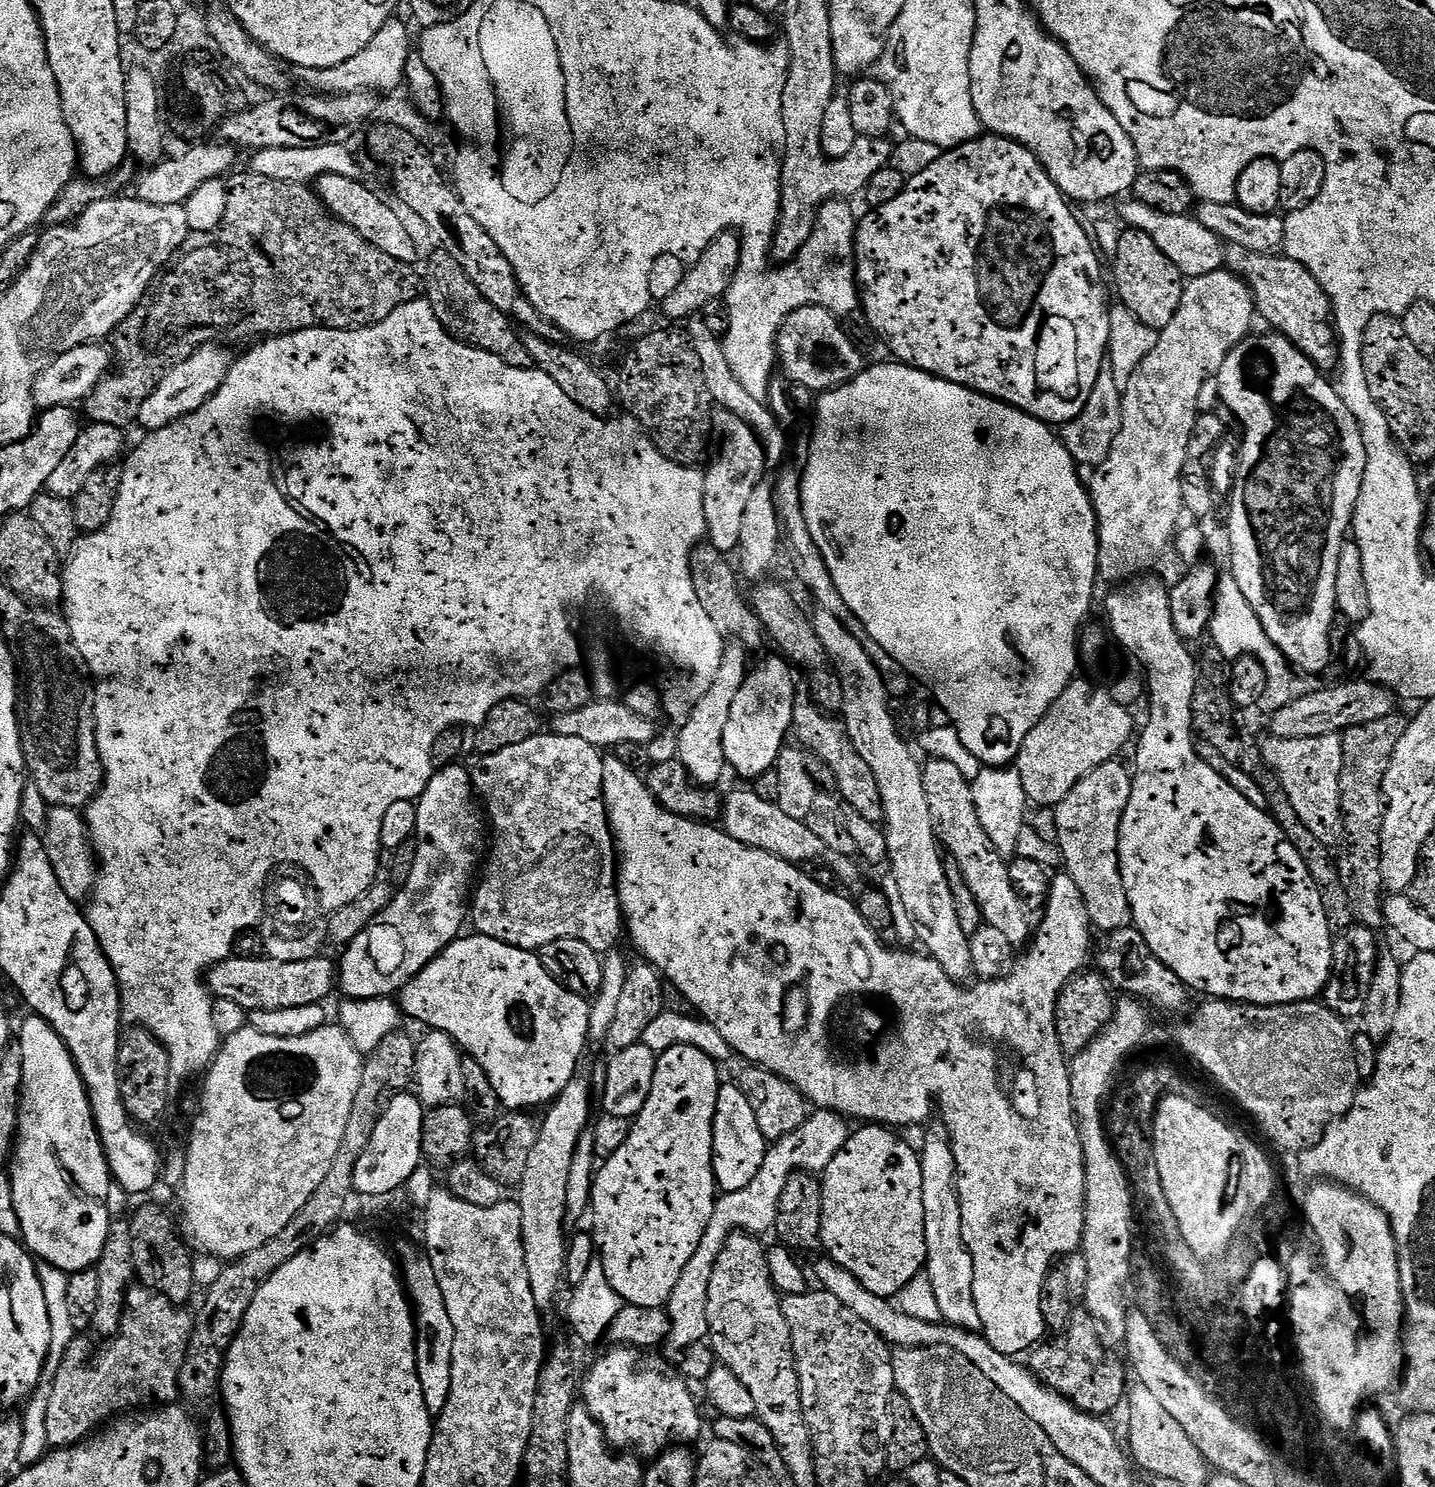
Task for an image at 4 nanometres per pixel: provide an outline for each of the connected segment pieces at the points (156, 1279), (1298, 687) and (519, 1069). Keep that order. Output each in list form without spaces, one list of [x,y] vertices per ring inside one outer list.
[[[146,1202],[133,1216],[130,1216],[130,1223],[136,1268],[135,1279],[143,1287],[160,1292],[171,1304],[187,1305],[187,1300],[192,1296],[192,1287],[196,1284],[196,1276],[192,1273],[192,1260],[188,1257],[189,1245],[182,1239],[178,1228],[176,1233],[171,1214],[159,1203]]]
[[[1230,572],[1221,573],[1217,579],[1216,594],[1213,596],[1212,621],[1209,624],[1208,634],[1213,638],[1211,640],[1213,647],[1220,649],[1228,661],[1235,662],[1239,659],[1252,657],[1263,664],[1267,672],[1268,684],[1266,694],[1260,700],[1258,708],[1266,716],[1276,713],[1279,708],[1283,708],[1290,701],[1308,696],[1315,691],[1316,682],[1313,682],[1315,680],[1313,677],[1299,674],[1290,669],[1285,656],[1270,640],[1259,616],[1255,614],[1255,610],[1240,591]]]
[[[479,934],[465,935],[463,938],[457,938],[440,953],[435,956],[427,966],[421,970],[419,974],[412,977],[403,985],[404,993],[398,996],[398,1004],[402,1009],[405,1017],[413,1016],[420,1024],[425,1024],[425,1029],[435,1030],[438,1032],[445,1032],[448,1037],[456,1041],[461,1049],[467,1055],[473,1056],[477,1062],[482,1066],[482,1070],[486,1070],[486,1074],[490,1078],[490,1082],[496,1091],[496,1099],[501,1105],[506,1106],[508,1110],[536,1110],[539,1104],[548,1106],[565,1090],[567,1084],[573,1080],[577,1075],[576,1067],[580,1064],[580,1055],[584,1052],[584,1047],[590,1044],[587,1036],[587,1029],[585,1023],[581,1021],[583,1016],[580,1012],[579,1001],[582,998],[573,992],[567,992],[560,983],[554,978],[550,978],[550,974],[542,966],[539,955],[535,951],[527,948],[515,948],[509,944],[498,942],[489,936],[482,936]]]

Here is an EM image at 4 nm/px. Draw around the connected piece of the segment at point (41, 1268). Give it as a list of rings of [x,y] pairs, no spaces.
[[[44,1261],[37,1263],[36,1273],[42,1283],[43,1296],[46,1298],[47,1315],[50,1320],[51,1344],[41,1380],[37,1384],[35,1392],[32,1393],[27,1401],[26,1407],[28,1408],[26,1412],[22,1414],[23,1436],[17,1460],[18,1466],[22,1468],[32,1467],[47,1455],[50,1445],[46,1438],[45,1420],[46,1408],[50,1400],[50,1390],[53,1389],[52,1380],[58,1370],[58,1366],[61,1365],[62,1358],[65,1357],[65,1352],[69,1348],[70,1342],[76,1339],[76,1333],[70,1321],[66,1297],[69,1275],[61,1271],[60,1268],[54,1267],[53,1264],[48,1264]]]

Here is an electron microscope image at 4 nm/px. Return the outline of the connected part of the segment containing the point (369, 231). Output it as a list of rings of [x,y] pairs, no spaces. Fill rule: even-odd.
[[[326,173],[314,181],[314,191],[327,206],[328,211],[342,222],[346,222],[346,226],[354,229],[367,244],[382,250],[382,254],[390,254],[390,258],[398,262],[415,265],[416,240],[412,237],[411,230],[404,225],[403,218],[378,193],[371,192],[362,183],[359,179],[351,180],[334,173]]]

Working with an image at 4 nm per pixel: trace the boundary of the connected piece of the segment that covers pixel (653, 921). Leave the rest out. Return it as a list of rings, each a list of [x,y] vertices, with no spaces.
[[[614,754],[604,756],[602,782],[604,806],[608,809],[608,822],[618,849],[620,911],[626,921],[627,935],[628,932],[632,935],[632,944],[645,956],[643,959],[661,973],[671,987],[673,984],[697,1008],[695,1011],[703,1019],[716,1027],[718,1034],[726,1038],[737,1057],[745,1056],[749,1065],[781,1076],[804,1095],[809,1105],[820,1110],[839,1112],[841,1116],[853,1121],[860,1120],[856,1122],[871,1122],[876,1126],[884,1126],[888,1120],[904,1120],[904,1088],[880,1088],[880,1068],[872,1068],[872,1060],[860,1058],[857,1059],[860,1060],[857,1064],[836,1060],[835,1054],[832,1053],[832,1040],[828,1037],[828,1023],[831,1022],[832,1016],[834,1020],[841,997],[845,994],[856,994],[862,986],[862,981],[868,976],[870,942],[866,938],[868,927],[859,907],[853,901],[851,904],[846,897],[823,888],[818,881],[811,880],[803,872],[803,867],[791,864],[789,860],[782,860],[770,852],[763,852],[760,848],[743,847],[737,844],[734,838],[730,838],[727,832],[711,823],[697,822],[687,816],[675,816],[674,813],[666,811],[650,794],[641,773],[622,766],[622,762]]]

